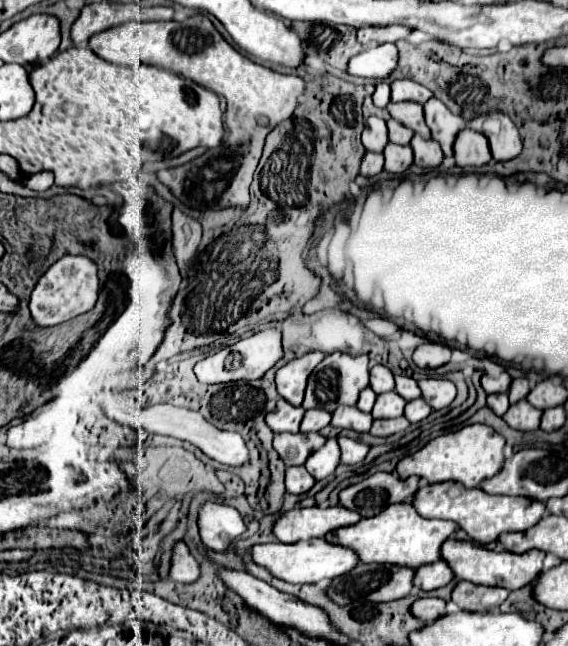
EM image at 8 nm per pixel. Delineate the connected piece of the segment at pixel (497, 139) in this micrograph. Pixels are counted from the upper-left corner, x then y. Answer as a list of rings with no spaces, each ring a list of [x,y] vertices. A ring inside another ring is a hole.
[[[494,113],[488,117],[482,115],[468,121],[468,127],[486,135],[494,161],[514,159],[522,151],[520,133],[508,115],[502,115],[502,113]],[[492,121],[496,121],[498,127],[488,127]]]

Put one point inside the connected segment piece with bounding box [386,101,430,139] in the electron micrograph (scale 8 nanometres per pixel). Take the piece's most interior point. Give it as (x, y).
(411, 115)

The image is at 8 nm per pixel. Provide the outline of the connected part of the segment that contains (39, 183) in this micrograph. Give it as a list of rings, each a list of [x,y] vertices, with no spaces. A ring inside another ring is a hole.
[[[42,171],[42,173],[38,173],[38,175],[28,177],[28,179],[24,181],[24,185],[26,185],[28,189],[32,189],[32,191],[46,191],[46,189],[50,189],[50,187],[54,185],[54,175],[50,175],[48,171]]]

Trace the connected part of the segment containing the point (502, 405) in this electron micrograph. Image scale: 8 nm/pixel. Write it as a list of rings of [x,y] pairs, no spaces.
[[[496,393],[496,395],[488,395],[486,397],[486,403],[488,403],[488,407],[496,413],[496,415],[504,415],[506,413],[506,409],[510,407],[510,403],[508,403],[508,395],[506,393]]]

